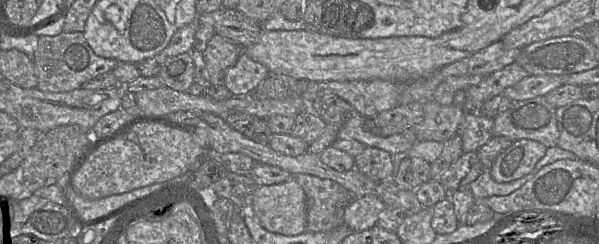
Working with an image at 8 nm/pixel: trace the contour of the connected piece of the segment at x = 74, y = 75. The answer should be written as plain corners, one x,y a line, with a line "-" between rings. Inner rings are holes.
61,32
55,36
42,35
32,55
37,75
37,87
41,91
67,92
81,86
95,76
112,72
121,63
112,58
97,56
85,40
83,32

